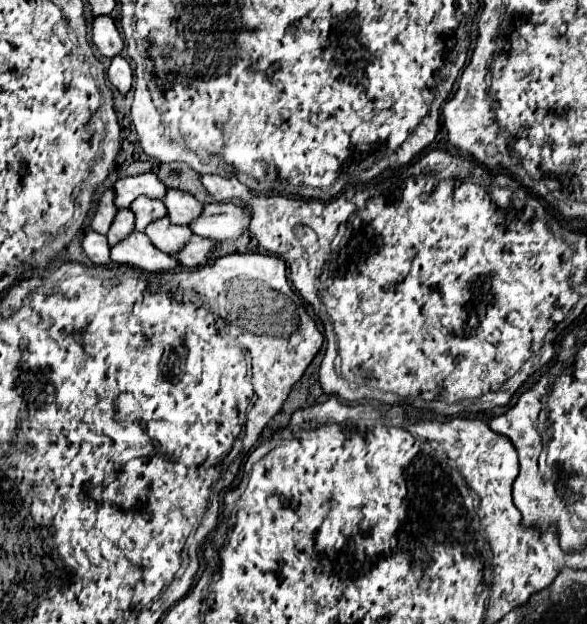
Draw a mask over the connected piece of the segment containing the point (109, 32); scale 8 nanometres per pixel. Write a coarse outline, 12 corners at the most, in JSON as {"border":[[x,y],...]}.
{"border":[[96,17],[92,43],[116,57],[124,43],[112,17]]}

